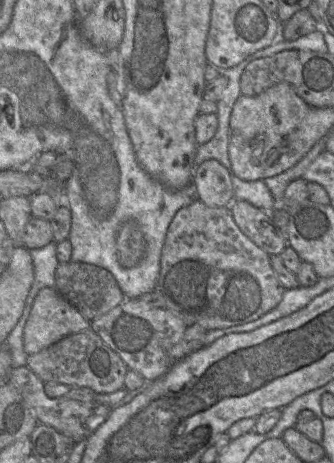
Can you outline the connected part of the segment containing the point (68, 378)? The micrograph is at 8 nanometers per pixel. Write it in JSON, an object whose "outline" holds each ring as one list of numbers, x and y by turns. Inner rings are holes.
{"outline":[[90,327,68,335,42,351,29,355,29,367,44,382,56,382,77,387,88,387,95,393,113,393,124,387,129,370,121,357]]}

